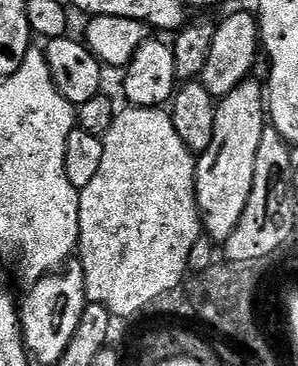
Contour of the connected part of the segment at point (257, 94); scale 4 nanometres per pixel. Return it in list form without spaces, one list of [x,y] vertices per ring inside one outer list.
[[[248,77],[243,83],[237,85],[233,89],[233,93],[229,93],[223,99],[218,100],[215,108],[215,128],[213,129],[213,141],[209,145],[209,149],[205,152],[205,157],[200,158],[195,165],[195,196],[197,197],[197,205],[199,206],[199,218],[201,220],[202,230],[205,232],[206,238],[210,239],[216,245],[226,243],[229,233],[233,233],[233,229],[237,227],[237,221],[241,221],[241,213],[245,213],[245,205],[249,205],[249,193],[253,193],[253,169],[257,169],[257,148],[261,145],[261,133],[269,126],[269,115],[265,110],[265,87],[262,82],[259,83],[255,77]]]

